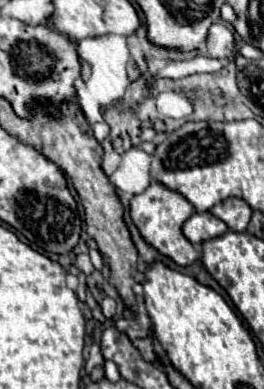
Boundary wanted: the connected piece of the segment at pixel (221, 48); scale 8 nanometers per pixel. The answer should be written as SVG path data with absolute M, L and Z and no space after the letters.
M215 23L215 25L209 27L209 35L207 35L207 41L205 41L205 49L207 49L209 57L225 59L225 57L231 55L233 45L235 45L233 31L229 31L221 23Z

